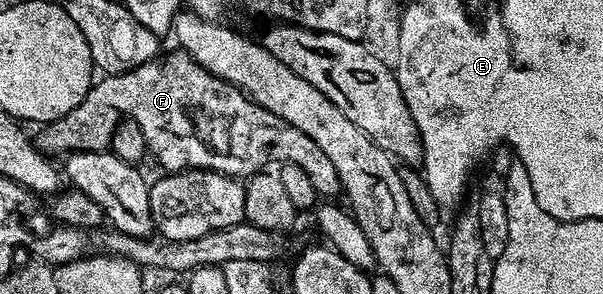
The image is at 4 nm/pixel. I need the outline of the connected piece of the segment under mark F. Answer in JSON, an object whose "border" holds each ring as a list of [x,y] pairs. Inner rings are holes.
{"border":[[[173,49],[167,57],[146,62],[126,73],[113,73],[103,77],[104,81],[96,80],[87,92],[87,97],[73,111],[69,111],[63,117],[55,121],[46,122],[39,134],[34,134],[33,144],[52,159],[63,159],[72,153],[101,153],[112,148],[113,142],[124,124],[125,119],[130,119],[138,125],[142,140],[155,145],[155,155],[159,159],[163,171],[177,173],[189,169],[207,169],[219,172],[229,177],[238,179],[250,179],[259,172],[266,170],[273,161],[279,165],[295,164],[311,175],[313,187],[318,196],[331,199],[337,191],[340,192],[341,182],[339,172],[333,165],[332,159],[321,150],[315,140],[311,139],[305,131],[293,126],[279,115],[274,115],[268,108],[262,107],[254,99],[249,97],[236,85],[229,84],[215,74],[209,72],[199,64],[187,52]],[[214,119],[231,119],[237,123],[247,123],[247,131],[243,143],[229,141],[225,148],[217,149],[208,141],[199,137],[199,131],[207,131]]]}

